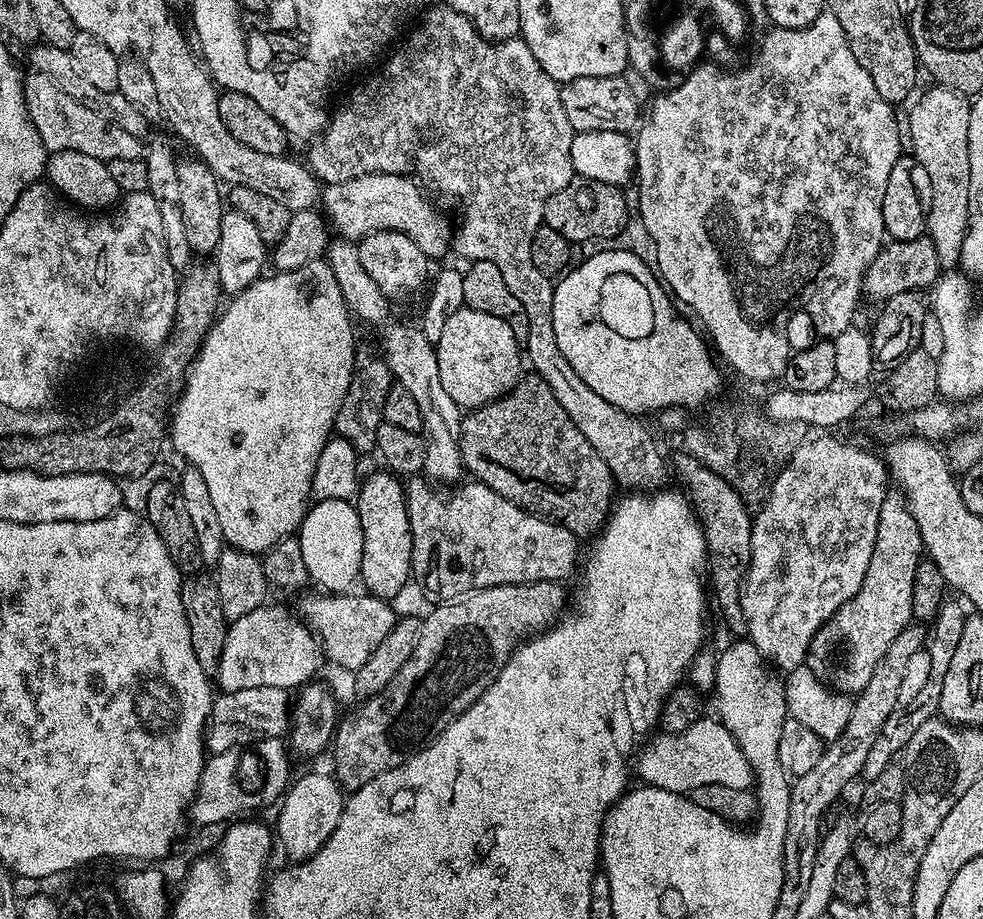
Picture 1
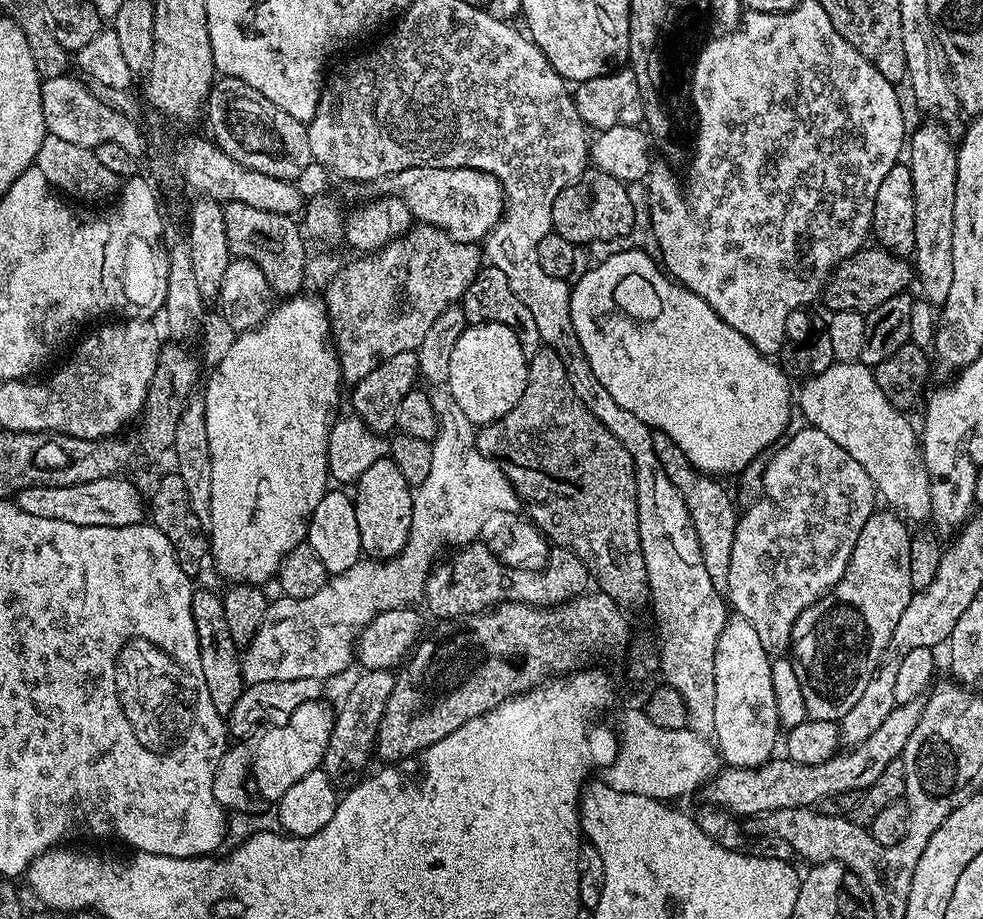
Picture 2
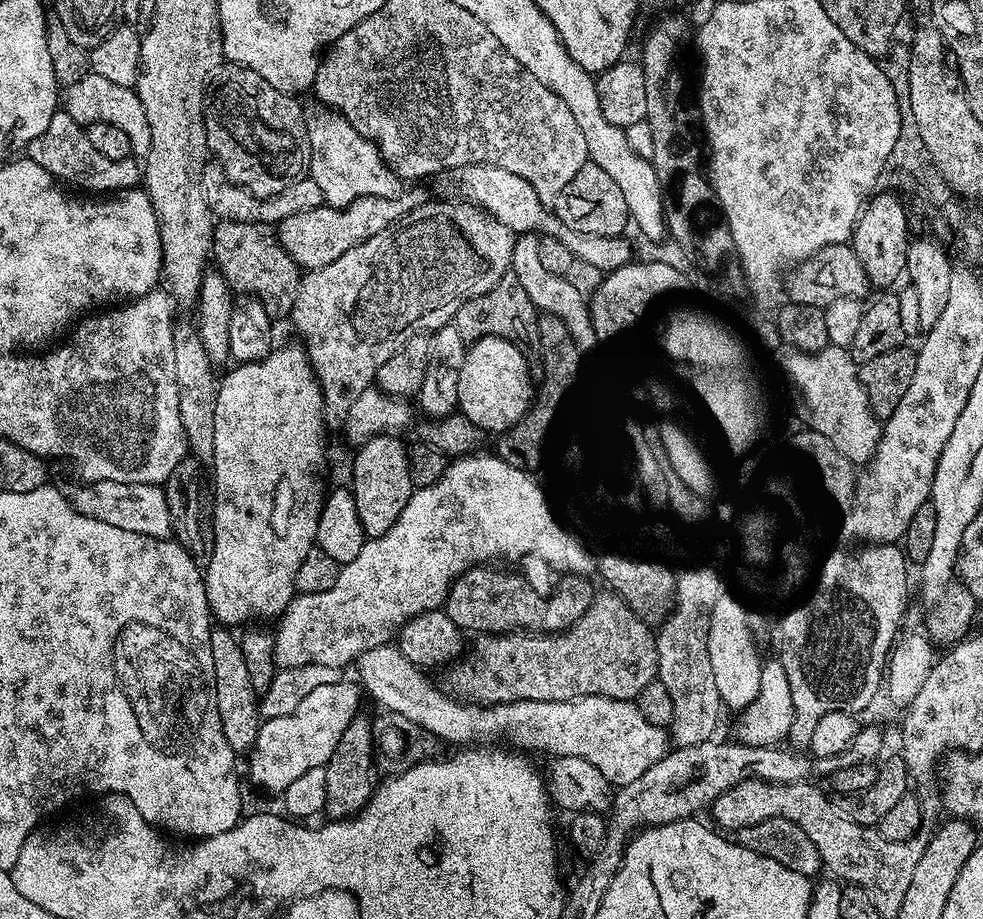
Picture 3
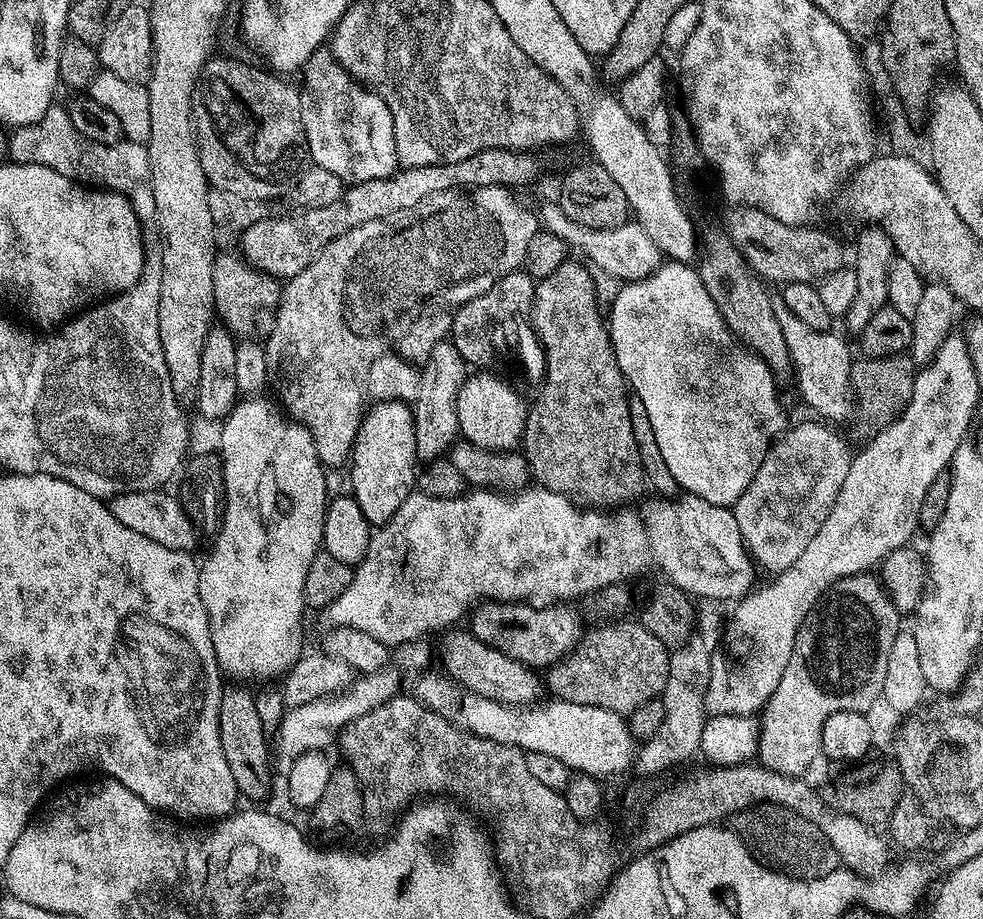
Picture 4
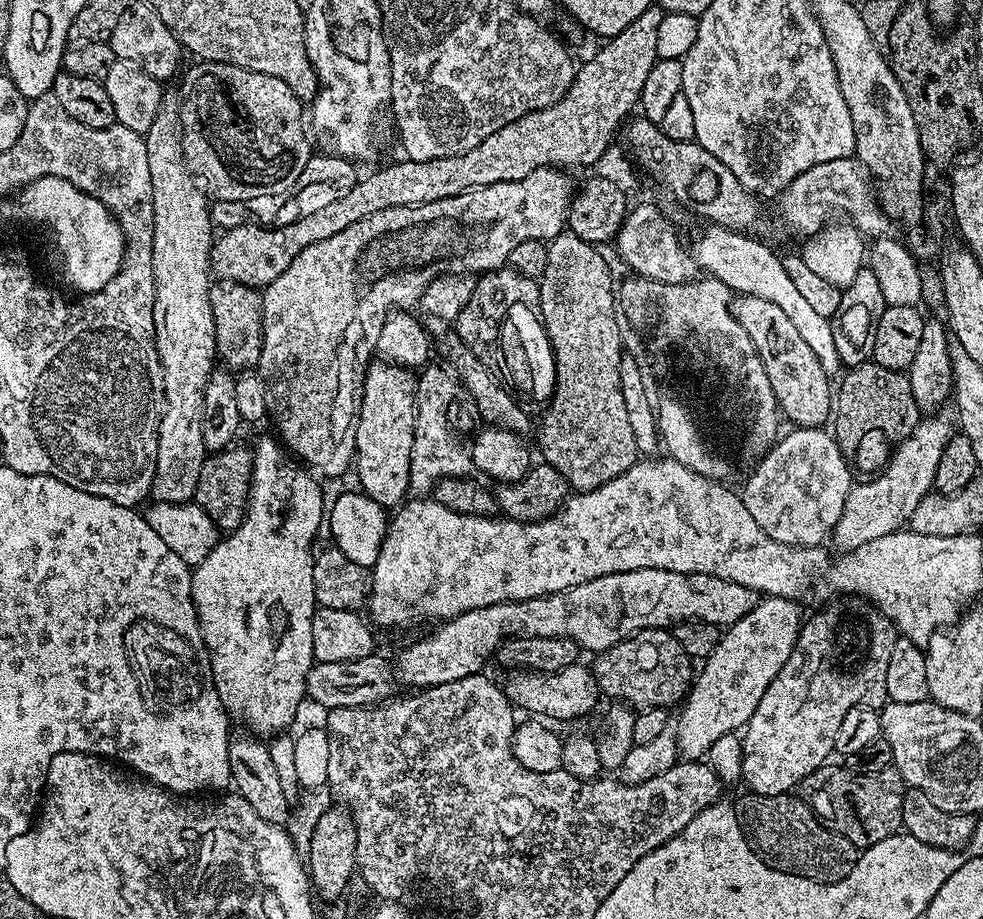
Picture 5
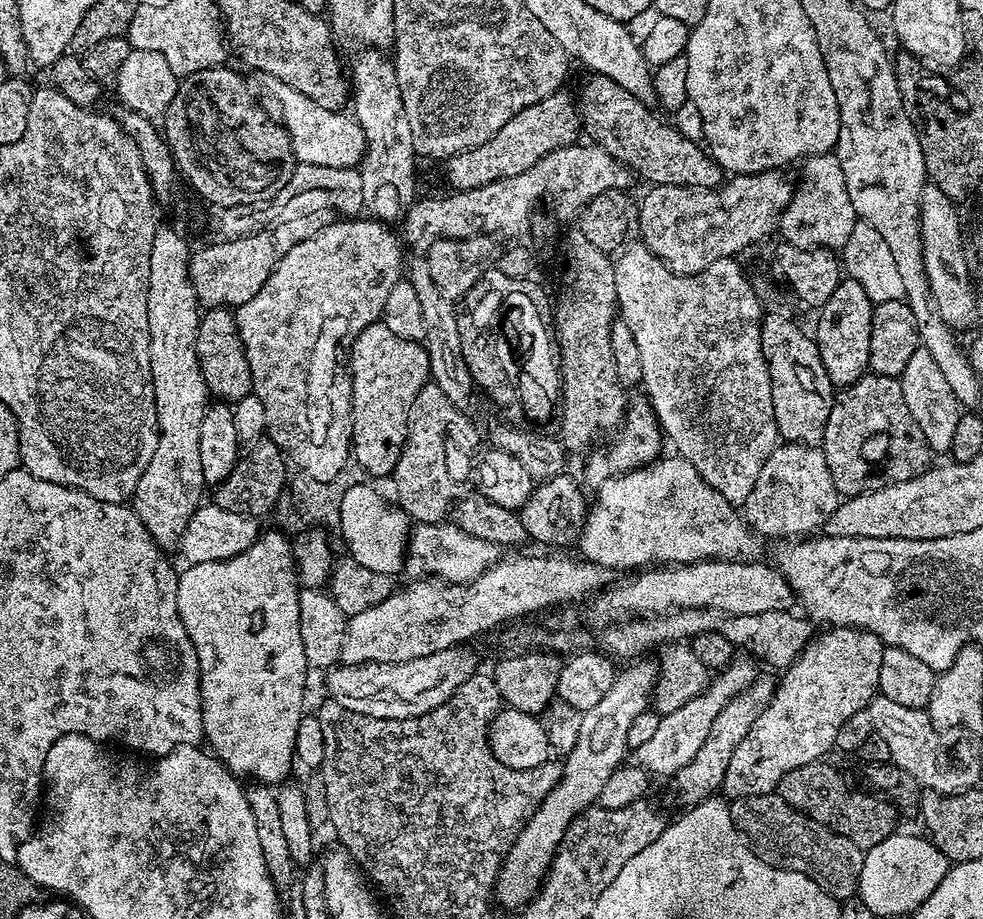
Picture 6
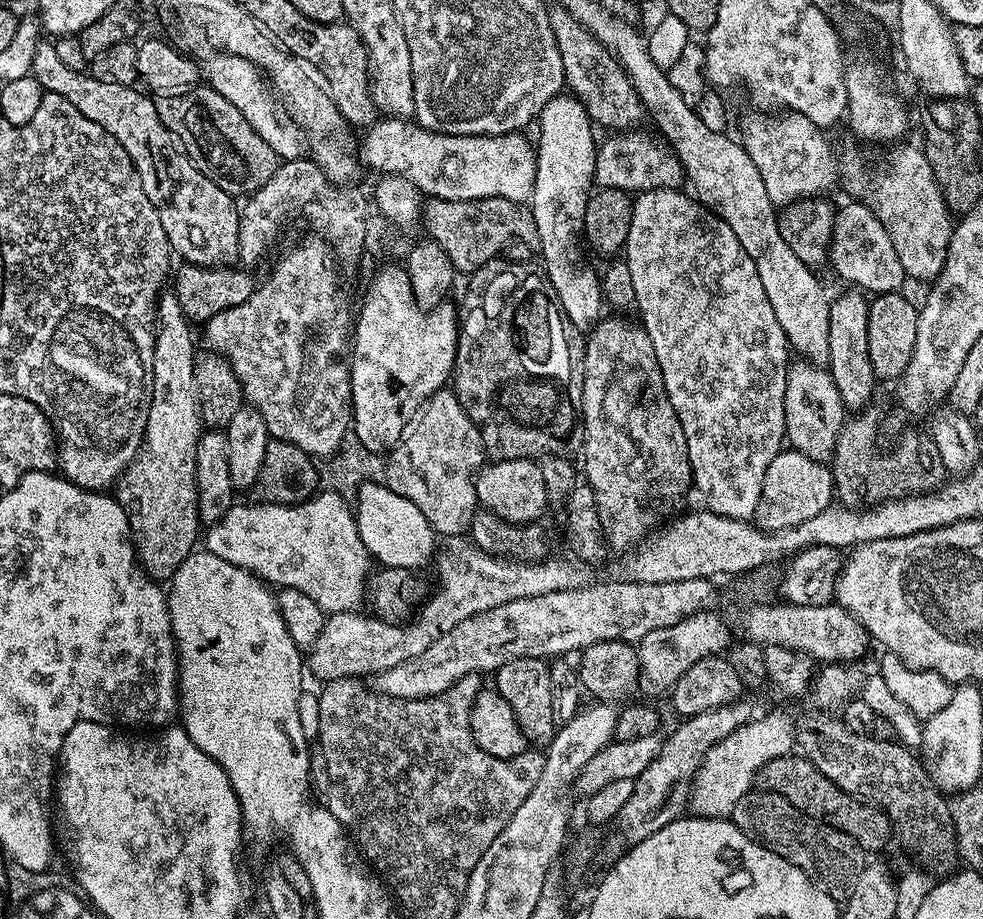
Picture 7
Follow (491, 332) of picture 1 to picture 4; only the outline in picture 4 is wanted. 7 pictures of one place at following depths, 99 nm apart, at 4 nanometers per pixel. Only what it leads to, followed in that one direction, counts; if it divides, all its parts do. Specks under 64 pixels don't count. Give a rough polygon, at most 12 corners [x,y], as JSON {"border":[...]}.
{"border":[[492,370],[467,377],[460,436],[521,447],[529,405]]}

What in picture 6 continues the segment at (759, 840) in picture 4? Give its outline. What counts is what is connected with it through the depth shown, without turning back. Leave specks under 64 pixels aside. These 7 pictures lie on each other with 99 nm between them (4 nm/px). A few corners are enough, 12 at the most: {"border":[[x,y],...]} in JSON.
{"border":[[779,794],[731,801],[765,860],[837,902],[857,895],[864,852]]}

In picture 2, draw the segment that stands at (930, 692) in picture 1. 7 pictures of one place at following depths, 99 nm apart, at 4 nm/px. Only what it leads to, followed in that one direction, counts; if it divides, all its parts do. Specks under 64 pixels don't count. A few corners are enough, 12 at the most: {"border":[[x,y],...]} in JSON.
{"border":[[923,699],[897,704],[866,742],[814,766],[725,767],[707,803],[737,817],[863,793],[903,757]]}

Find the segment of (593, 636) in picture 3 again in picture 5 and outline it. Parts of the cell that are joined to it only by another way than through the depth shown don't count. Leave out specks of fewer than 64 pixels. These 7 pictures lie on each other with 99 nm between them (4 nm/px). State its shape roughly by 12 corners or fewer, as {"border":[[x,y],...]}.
{"border":[[647,628],[595,657],[612,702],[671,709],[694,661],[668,628]]}

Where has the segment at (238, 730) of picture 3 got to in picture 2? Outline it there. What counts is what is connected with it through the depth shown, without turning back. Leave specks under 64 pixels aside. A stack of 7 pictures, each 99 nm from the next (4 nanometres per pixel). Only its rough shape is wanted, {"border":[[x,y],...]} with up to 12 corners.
{"border":[[197,587],[194,630],[210,702],[222,714],[242,698],[241,649],[224,597]]}

